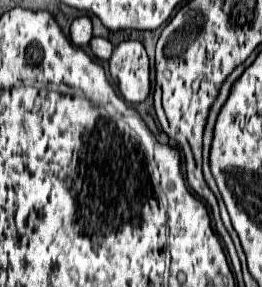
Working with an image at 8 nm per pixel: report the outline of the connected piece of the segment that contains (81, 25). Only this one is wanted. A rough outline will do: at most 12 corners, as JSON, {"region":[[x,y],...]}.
{"region":[[80,16],[70,26],[70,40],[86,46],[92,38],[92,22]]}

